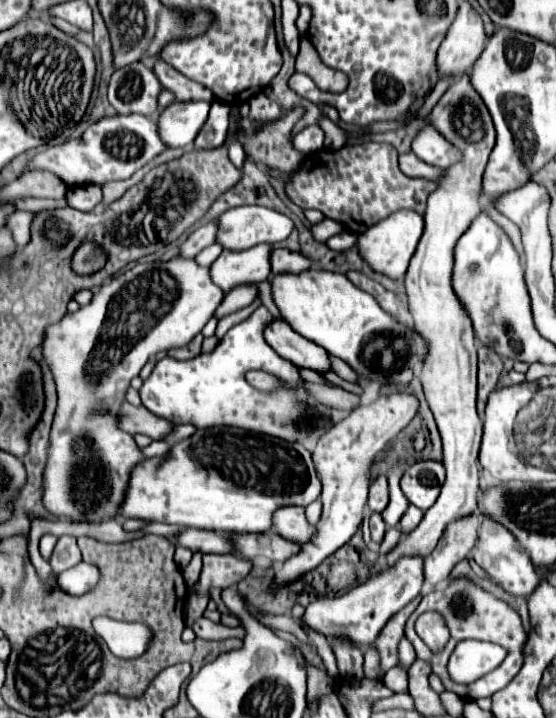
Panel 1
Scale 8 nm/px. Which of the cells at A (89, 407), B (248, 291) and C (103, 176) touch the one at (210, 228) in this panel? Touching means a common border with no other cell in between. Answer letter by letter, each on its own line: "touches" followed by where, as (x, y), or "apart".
A: touches (186, 257)
B: apart
C: apart

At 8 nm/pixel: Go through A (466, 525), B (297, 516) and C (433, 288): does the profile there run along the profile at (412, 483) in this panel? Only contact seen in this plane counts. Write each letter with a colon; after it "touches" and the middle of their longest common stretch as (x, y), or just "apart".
A: apart
B: apart
C: touches (440, 487)

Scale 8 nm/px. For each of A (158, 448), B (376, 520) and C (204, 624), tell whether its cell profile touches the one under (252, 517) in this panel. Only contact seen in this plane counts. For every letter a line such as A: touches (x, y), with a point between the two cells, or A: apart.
A: touches (160, 457)
B: apart
C: apart

